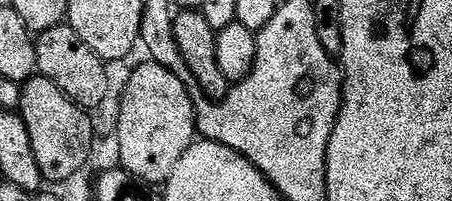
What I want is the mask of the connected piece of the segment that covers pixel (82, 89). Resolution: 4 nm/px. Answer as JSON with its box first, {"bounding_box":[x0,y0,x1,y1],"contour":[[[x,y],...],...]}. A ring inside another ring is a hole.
{"bounding_box":[34,23,107,111],"contour":[[[63,23],[52,27],[48,31],[37,34],[34,46],[36,47],[37,72],[41,76],[52,79],[68,99],[72,99],[87,111],[94,109],[102,102],[107,92],[107,76],[105,75],[106,62],[76,35],[76,31],[69,23]]]}

